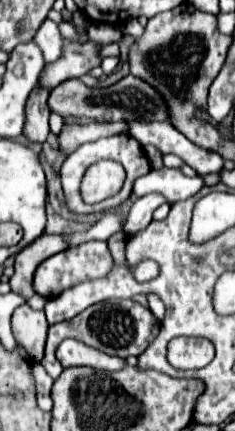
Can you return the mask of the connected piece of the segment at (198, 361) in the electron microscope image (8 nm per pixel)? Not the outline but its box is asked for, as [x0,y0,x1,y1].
[167,338,212,370]

